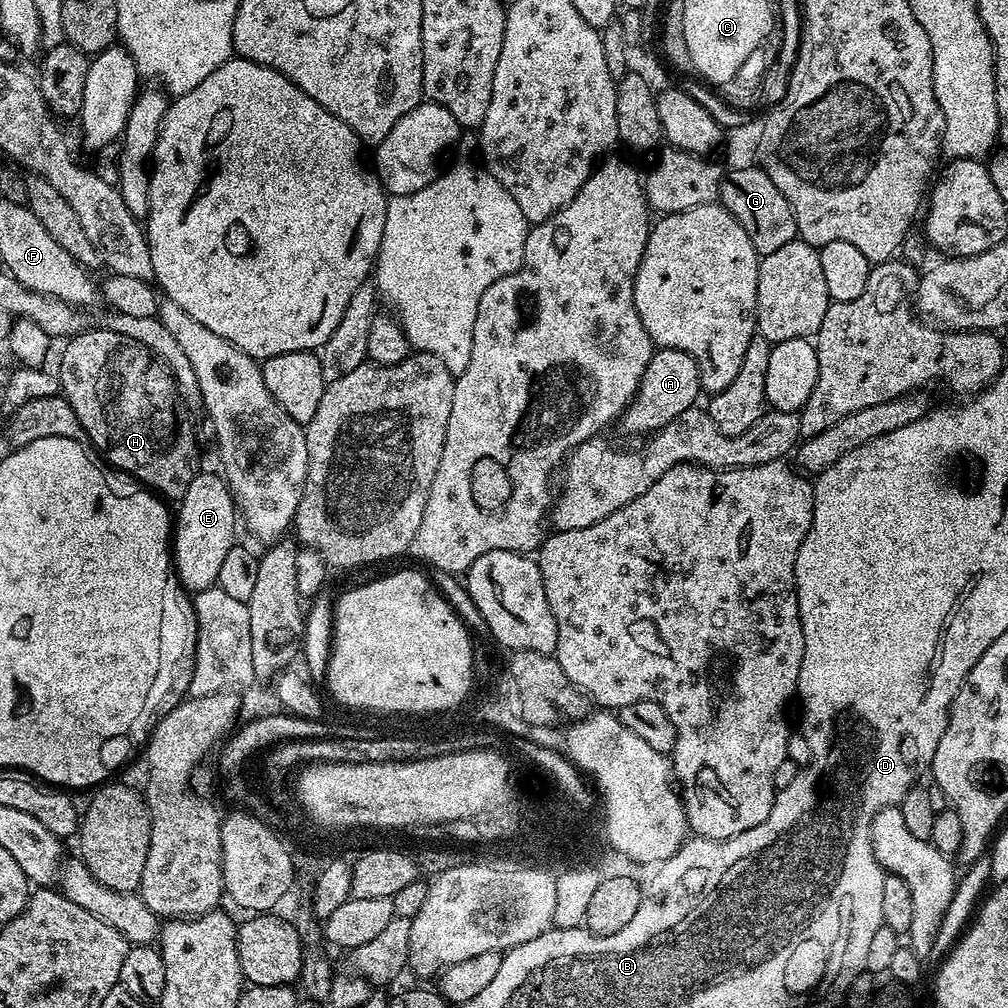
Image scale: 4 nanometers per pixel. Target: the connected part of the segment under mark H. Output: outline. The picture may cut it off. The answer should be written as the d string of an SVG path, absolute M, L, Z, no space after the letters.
M91 327L87 332L78 333L69 339L62 357L59 391L74 406L74 414L78 414L78 422L82 422L93 449L101 448L114 467L129 472L133 481L141 480L145 489L172 502L183 498L190 482L201 471L200 448L190 433L180 432L182 401L176 392L176 379L145 344L105 328Z

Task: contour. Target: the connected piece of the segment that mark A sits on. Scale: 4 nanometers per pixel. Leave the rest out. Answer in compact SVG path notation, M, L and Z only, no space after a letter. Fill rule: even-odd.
M657 347L650 358L650 366L646 366L646 374L640 379L635 400L620 416L618 428L628 436L647 437L674 422L682 410L693 407L699 401L696 400L699 396L702 396L702 389L694 358L682 350Z

